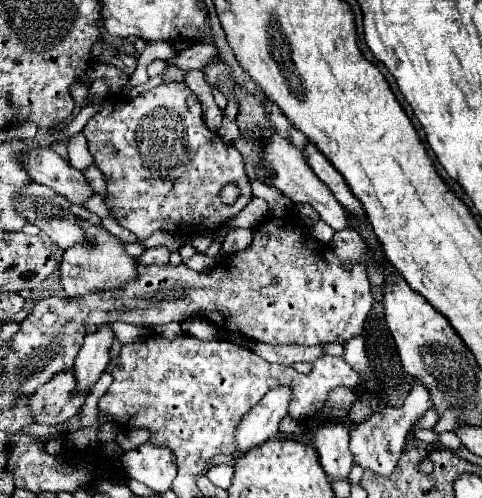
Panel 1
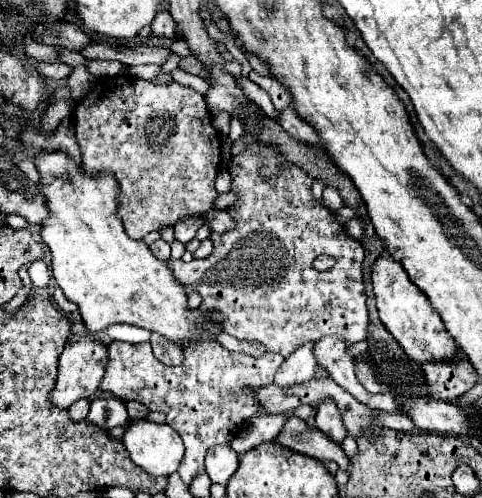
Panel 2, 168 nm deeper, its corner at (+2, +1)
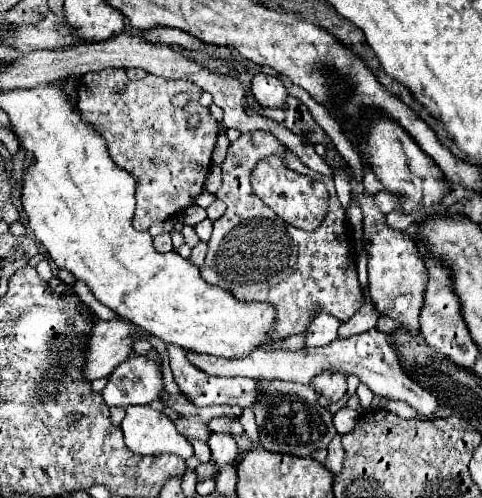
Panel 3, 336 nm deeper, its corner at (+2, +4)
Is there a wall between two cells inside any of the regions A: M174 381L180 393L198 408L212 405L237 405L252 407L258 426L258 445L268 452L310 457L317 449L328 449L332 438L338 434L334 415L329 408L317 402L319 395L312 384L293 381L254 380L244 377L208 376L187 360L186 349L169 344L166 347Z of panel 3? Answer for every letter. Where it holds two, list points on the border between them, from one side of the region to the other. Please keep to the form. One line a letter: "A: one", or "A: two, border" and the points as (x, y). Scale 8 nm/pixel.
A: two, border (260, 381), (259, 393), (252, 406)

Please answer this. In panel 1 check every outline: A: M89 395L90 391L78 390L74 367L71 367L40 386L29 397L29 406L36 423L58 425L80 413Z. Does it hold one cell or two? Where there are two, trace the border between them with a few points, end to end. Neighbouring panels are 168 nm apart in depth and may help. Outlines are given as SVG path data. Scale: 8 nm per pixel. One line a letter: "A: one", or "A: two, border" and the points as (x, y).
A: one

